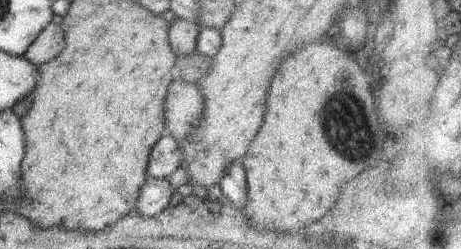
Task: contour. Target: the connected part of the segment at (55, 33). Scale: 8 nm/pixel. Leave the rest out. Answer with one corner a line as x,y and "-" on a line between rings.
48,24
34,43
30,44
24,58
34,66
51,62
62,52
65,46
64,40
62,28
58,24

